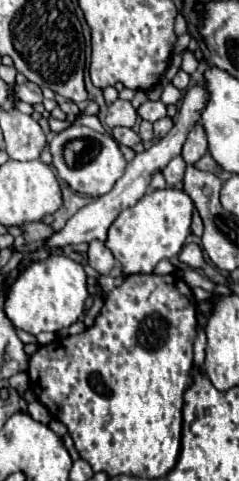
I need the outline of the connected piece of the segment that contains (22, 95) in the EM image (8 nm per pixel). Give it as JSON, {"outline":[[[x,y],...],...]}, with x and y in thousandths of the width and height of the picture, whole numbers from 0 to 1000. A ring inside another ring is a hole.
{"outline":[[[109,168],[100,177],[75,177],[67,181],[67,189],[75,189],[75,206],[84,210],[109,210],[109,214],[126,214],[126,218],[142,218],[142,214],[176,214],[176,185],[151,177],[151,173],[126,173],[126,168]]]}

